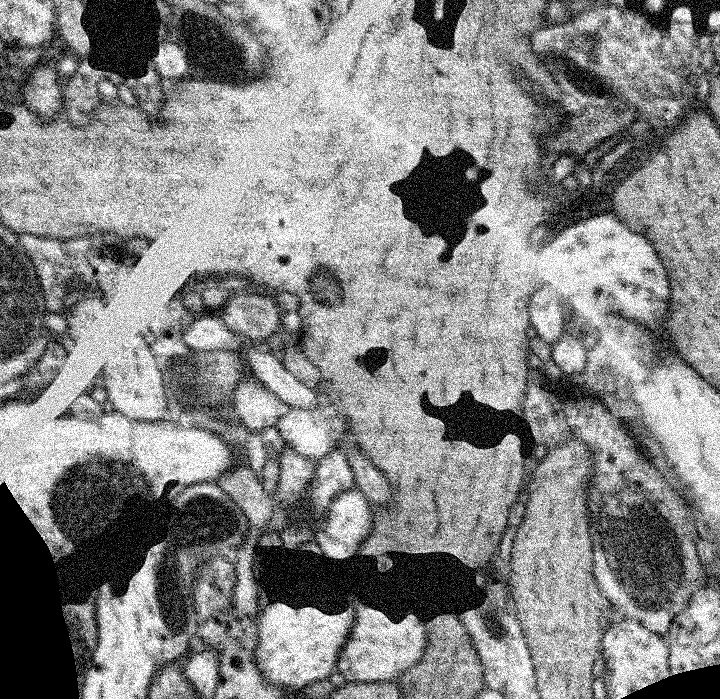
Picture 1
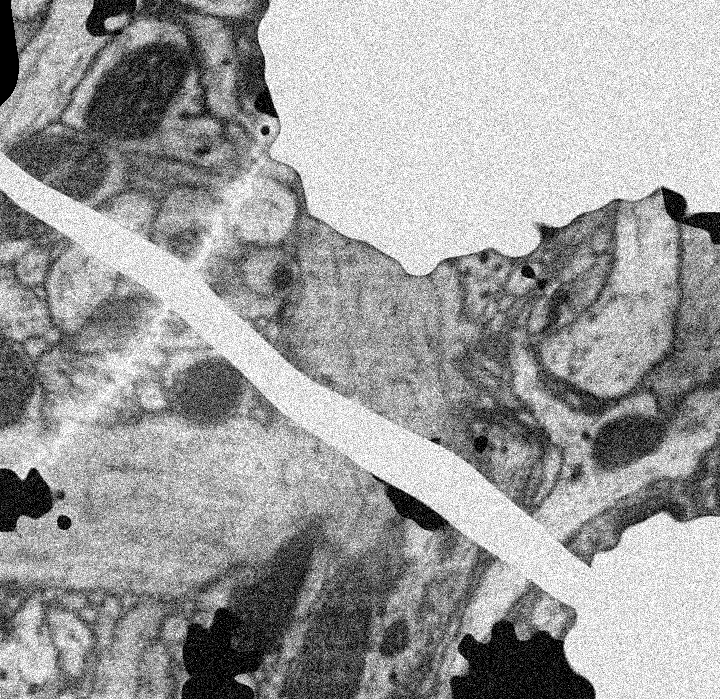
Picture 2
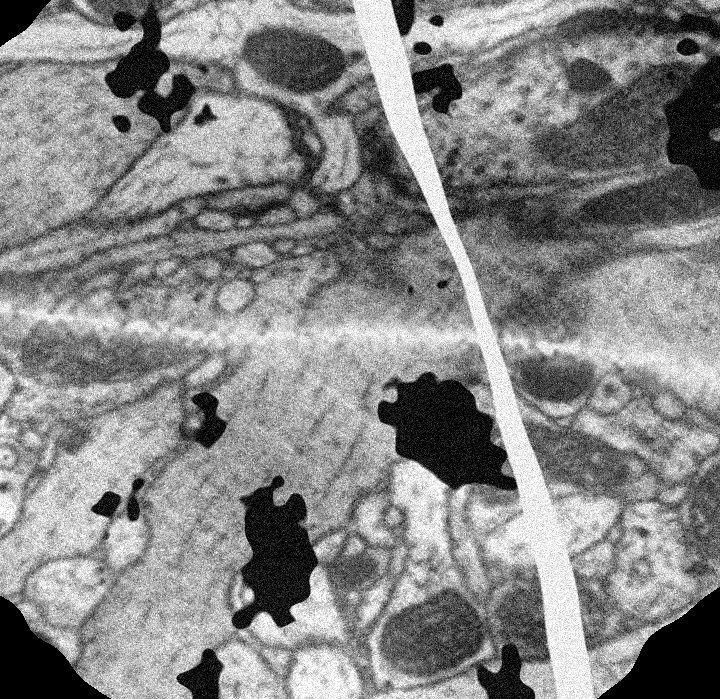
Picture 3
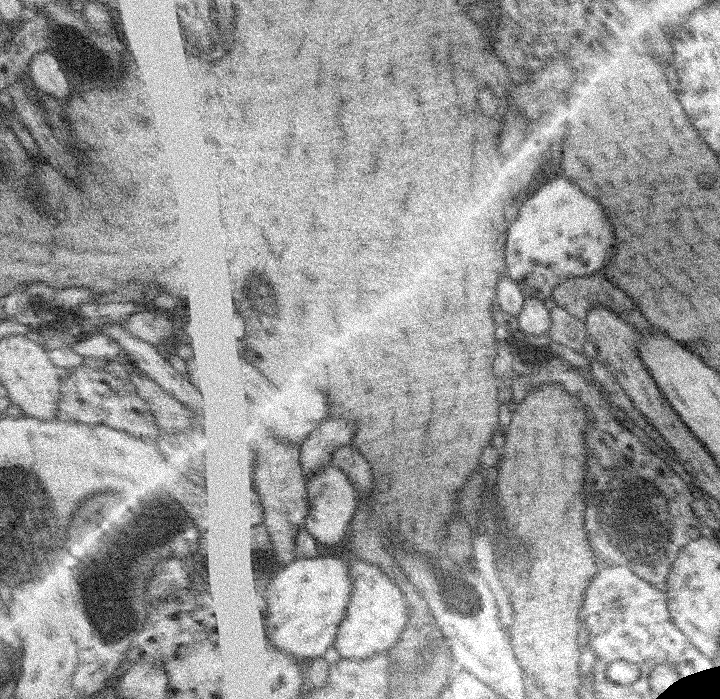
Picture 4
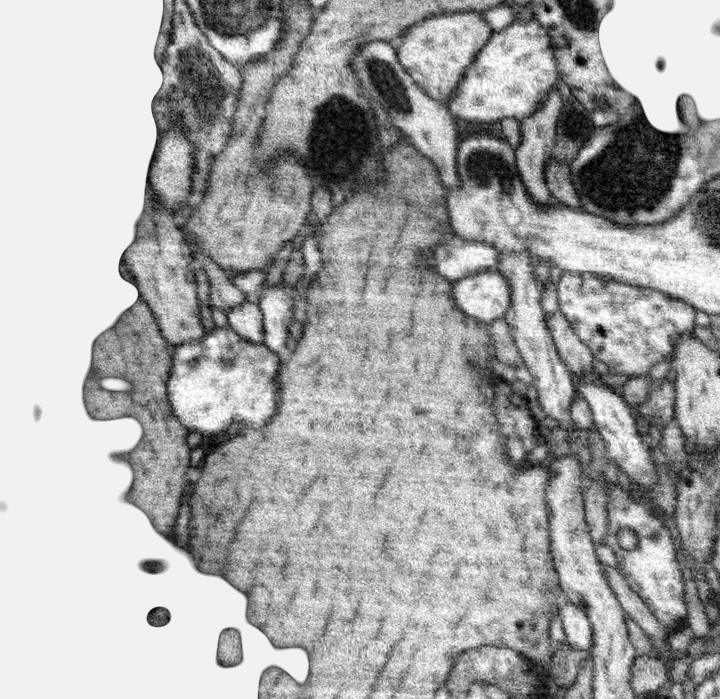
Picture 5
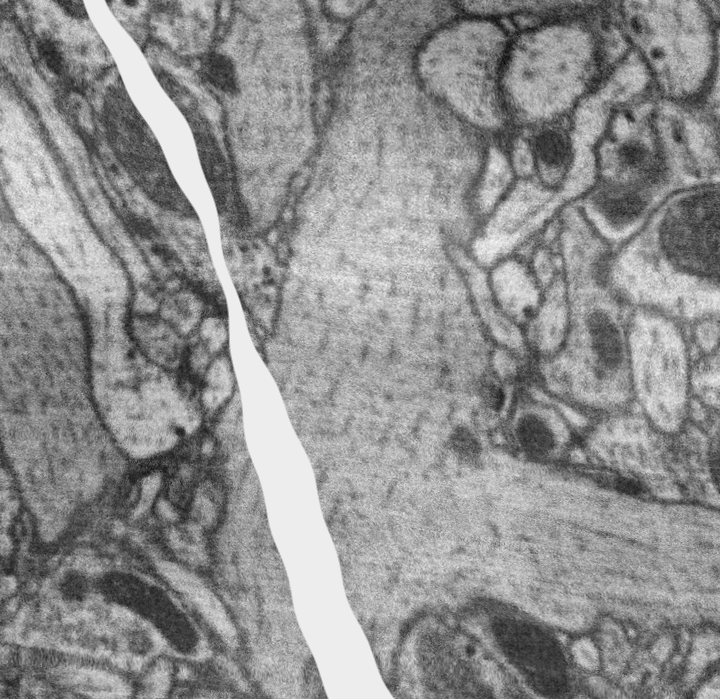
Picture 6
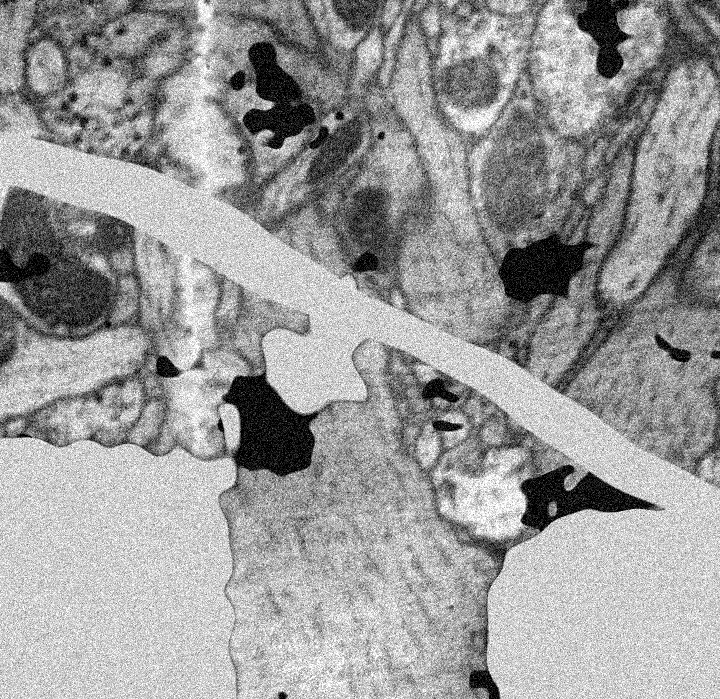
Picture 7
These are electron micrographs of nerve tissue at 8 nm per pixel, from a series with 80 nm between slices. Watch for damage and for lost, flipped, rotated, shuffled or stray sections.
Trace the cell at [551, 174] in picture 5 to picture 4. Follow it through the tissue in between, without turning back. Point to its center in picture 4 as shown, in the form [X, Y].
[194, 498]

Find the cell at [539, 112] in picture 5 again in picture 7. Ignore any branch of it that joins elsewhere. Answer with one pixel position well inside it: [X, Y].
[153, 271]

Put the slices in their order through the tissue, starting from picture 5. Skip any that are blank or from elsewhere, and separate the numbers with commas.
5, 7, 4, 1, 6, 2, 3

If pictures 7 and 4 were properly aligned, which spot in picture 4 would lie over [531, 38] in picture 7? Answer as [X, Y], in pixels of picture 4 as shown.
[680, 628]

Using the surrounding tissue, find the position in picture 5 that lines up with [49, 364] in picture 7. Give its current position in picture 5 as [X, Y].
[657, 252]

